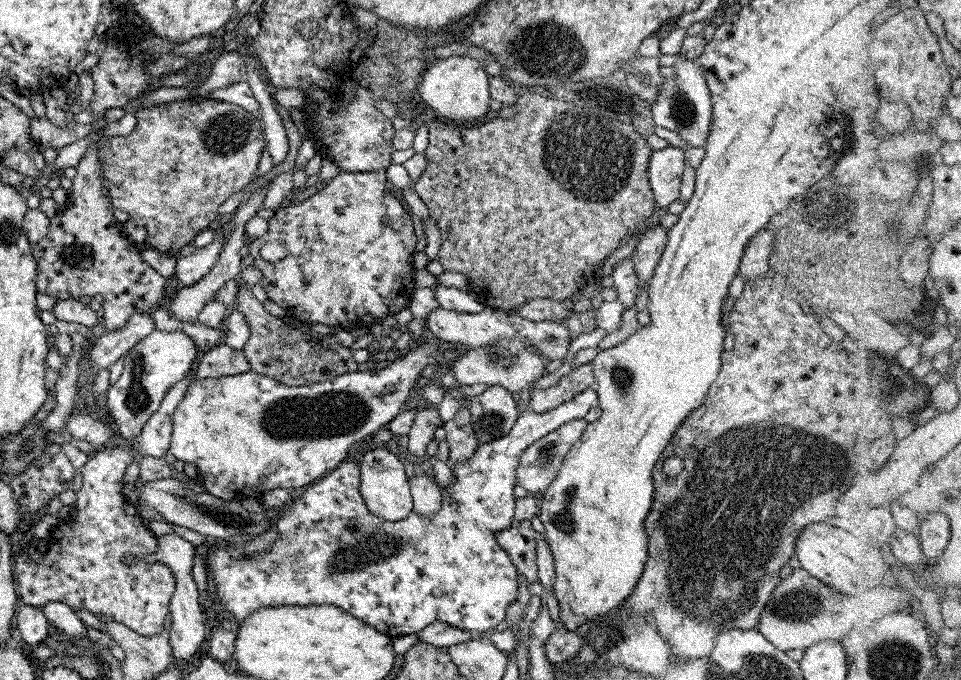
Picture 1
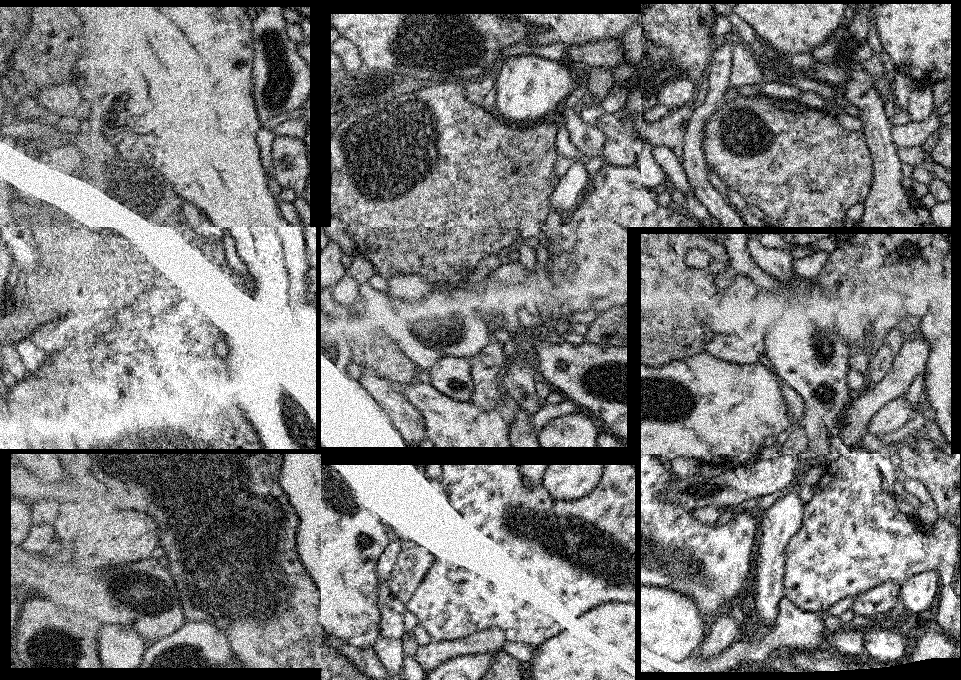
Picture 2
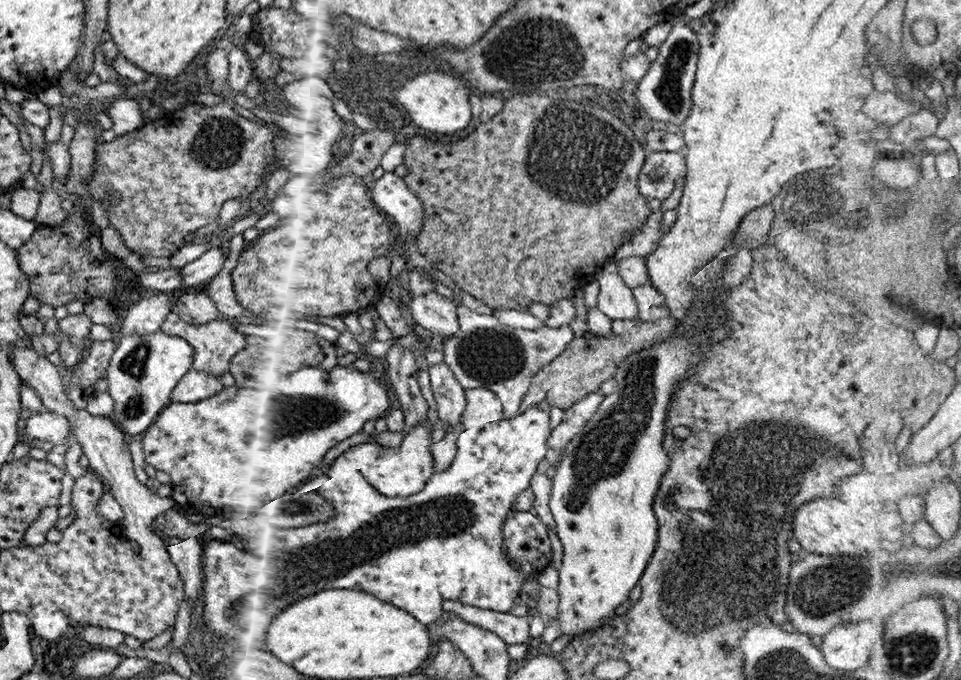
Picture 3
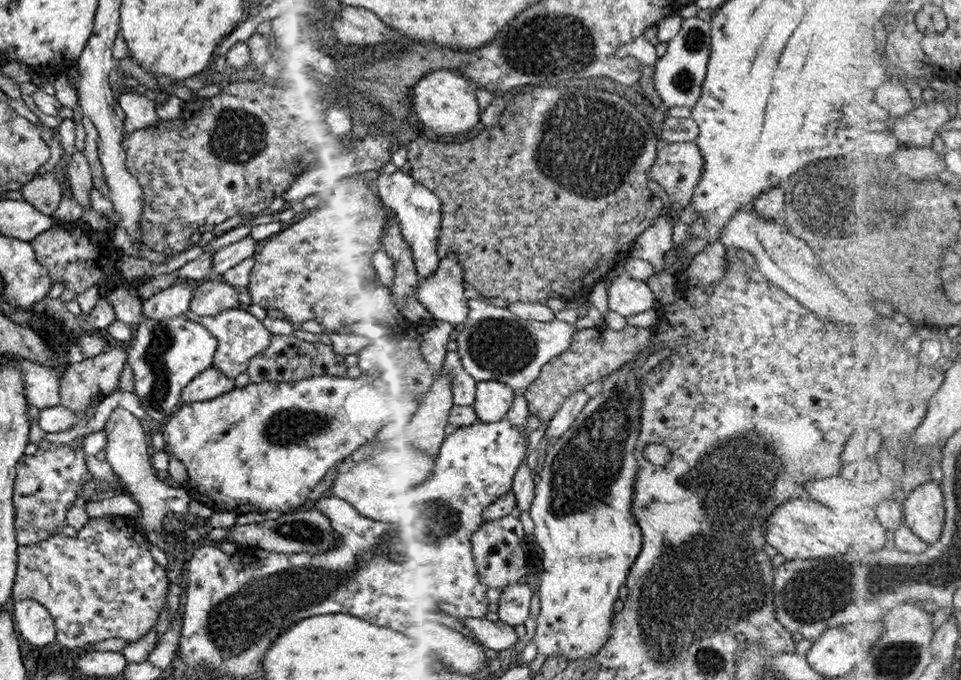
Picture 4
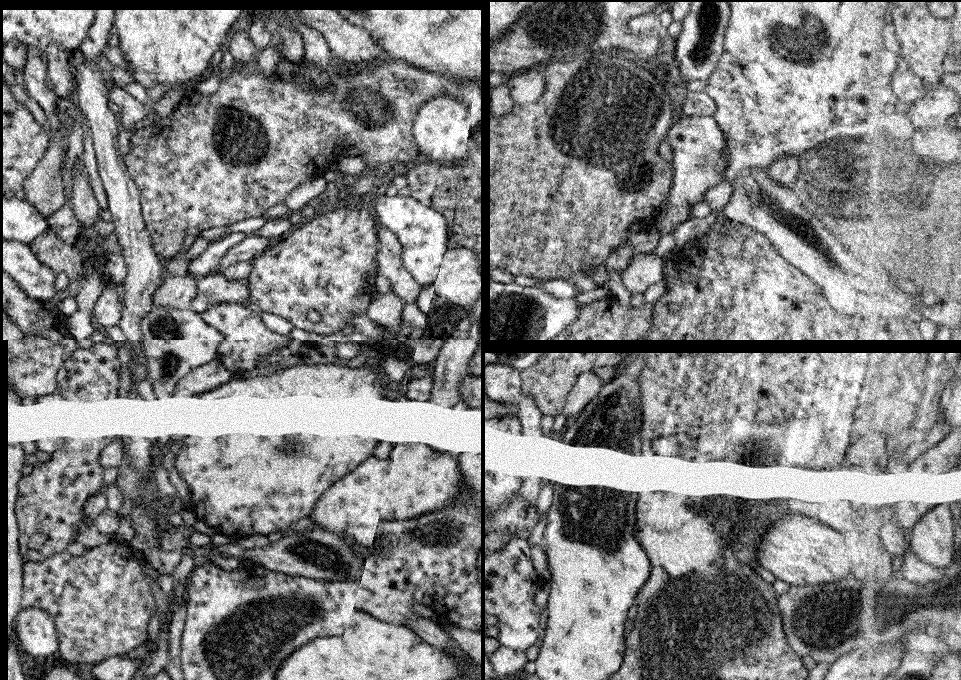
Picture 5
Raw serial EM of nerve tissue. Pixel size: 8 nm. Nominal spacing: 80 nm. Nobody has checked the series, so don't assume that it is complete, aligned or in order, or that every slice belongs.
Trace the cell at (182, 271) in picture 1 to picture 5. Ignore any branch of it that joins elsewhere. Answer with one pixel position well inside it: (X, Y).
(250, 246)

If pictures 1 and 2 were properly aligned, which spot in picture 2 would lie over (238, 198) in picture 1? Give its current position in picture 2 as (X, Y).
(735, 200)

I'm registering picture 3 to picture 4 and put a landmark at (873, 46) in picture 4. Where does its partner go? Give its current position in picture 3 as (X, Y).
(862, 54)

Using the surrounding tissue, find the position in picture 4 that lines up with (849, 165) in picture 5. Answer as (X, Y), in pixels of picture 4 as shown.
(835, 183)

